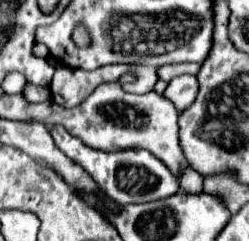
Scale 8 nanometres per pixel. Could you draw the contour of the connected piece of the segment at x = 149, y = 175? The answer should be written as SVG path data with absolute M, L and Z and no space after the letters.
M53 127L51 137L55 145L71 159L77 161L77 165L85 167L87 173L97 181L99 189L115 203L127 205L127 203L147 203L147 201L159 201L165 197L171 197L173 193L179 193L179 179L149 151L145 149L127 149L117 153L107 151L95 151L93 147L87 147L77 137L67 133L63 127Z

